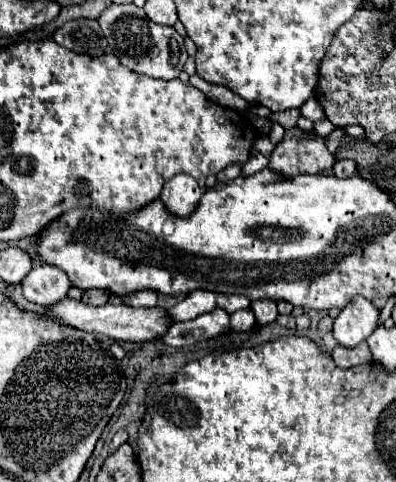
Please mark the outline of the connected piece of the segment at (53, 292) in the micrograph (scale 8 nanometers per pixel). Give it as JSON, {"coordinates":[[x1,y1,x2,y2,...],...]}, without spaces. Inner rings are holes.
{"coordinates":[[38,265,22,281,24,297,38,305,60,303,68,297,70,287,72,283,68,275,54,265]]}

